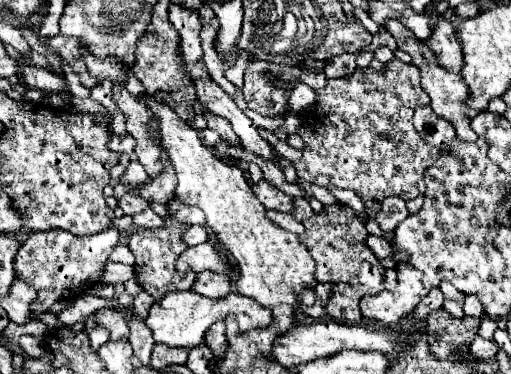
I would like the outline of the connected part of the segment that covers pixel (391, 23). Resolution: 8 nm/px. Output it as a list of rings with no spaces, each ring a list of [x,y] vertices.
[[[386,20],[384,28],[396,38],[398,48],[404,50],[404,52],[408,52],[408,54],[412,56],[412,64],[418,66],[418,70],[420,70],[420,74],[422,74],[422,88],[428,92],[428,96],[430,96],[430,100],[432,100],[432,102],[430,102],[432,110],[434,110],[440,118],[452,122],[452,126],[456,128],[458,140],[464,140],[464,142],[478,140],[476,132],[470,128],[470,120],[472,120],[478,112],[472,110],[472,108],[468,108],[468,106],[464,104],[464,100],[468,98],[468,86],[464,84],[464,80],[462,80],[458,74],[448,72],[446,68],[440,68],[440,64],[438,64],[438,60],[436,60],[436,54],[428,48],[426,40],[420,40],[420,38],[412,36],[412,32],[408,32],[408,28],[404,28],[404,26],[400,24],[400,20]]]

